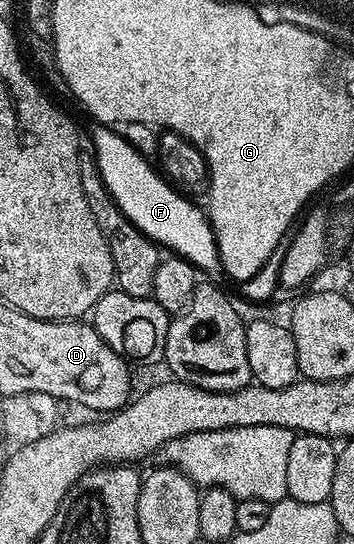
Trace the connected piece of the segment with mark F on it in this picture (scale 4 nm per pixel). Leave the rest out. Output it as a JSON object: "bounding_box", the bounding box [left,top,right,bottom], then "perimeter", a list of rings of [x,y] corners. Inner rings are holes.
{"bounding_box":[91,125,225,282],"perimeter":[[[99,125],[95,128],[91,143],[93,152],[103,181],[119,209],[157,245],[186,258],[205,277],[207,275],[210,282],[222,282],[225,277],[223,264],[220,263],[215,233],[206,212],[175,189],[157,169],[155,171],[125,138],[117,134],[119,132],[110,126]]]}

